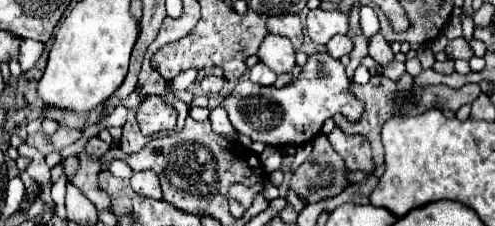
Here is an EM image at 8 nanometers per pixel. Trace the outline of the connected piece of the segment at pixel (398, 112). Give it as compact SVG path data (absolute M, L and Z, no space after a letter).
M405 72L397 82L395 80L389 80L387 76L383 74L377 74L377 76L371 76L371 80L361 86L357 82L351 82L351 94L361 100L365 104L365 110L363 110L363 116L357 120L357 122L349 122L347 118L335 114L333 120L337 126L343 126L345 132L351 132L351 134L363 134L369 138L371 142L371 148L373 148L373 162L375 166L381 166L383 164L383 152L381 152L381 128L383 124L389 120L389 118L395 118L395 116L417 116L417 114L423 114L427 108L447 108L447 110L453 110L457 112L463 104L471 104L477 96L479 96L479 84L465 84L463 88L449 88L445 84L437 84L437 86L417 86L413 82L413 76L409 72Z

